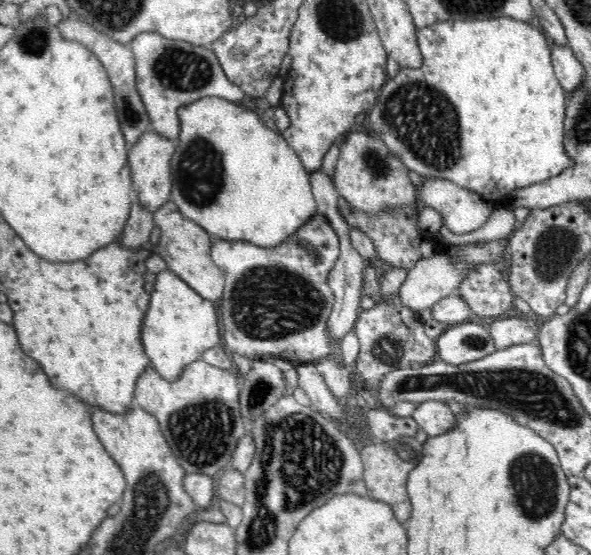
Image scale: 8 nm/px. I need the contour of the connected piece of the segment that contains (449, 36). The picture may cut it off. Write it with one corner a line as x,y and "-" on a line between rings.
496,16
488,20
444,20
426,28
418,28
416,39
423,58
420,68
400,67
398,73
382,85
374,106
366,114
369,133
380,137
388,150
408,169
414,170
424,179
448,180
478,194
492,204
494,209
504,209
504,202
510,200
512,190
549,180
560,175
562,170
574,166
574,159
568,156
564,148
564,112
568,95
555,75
550,46
547,45
546,37
539,27
505,16

